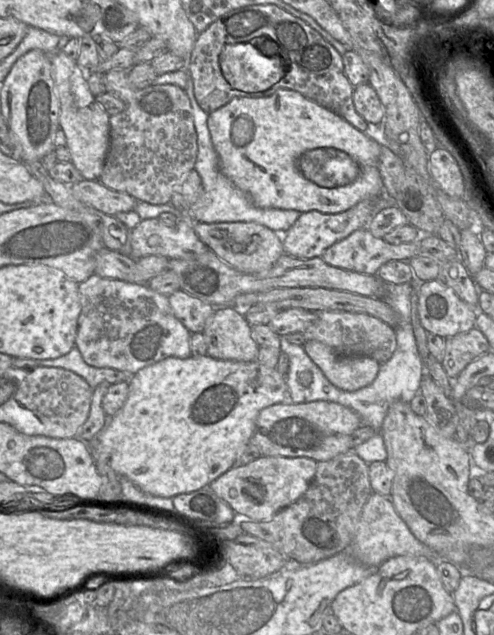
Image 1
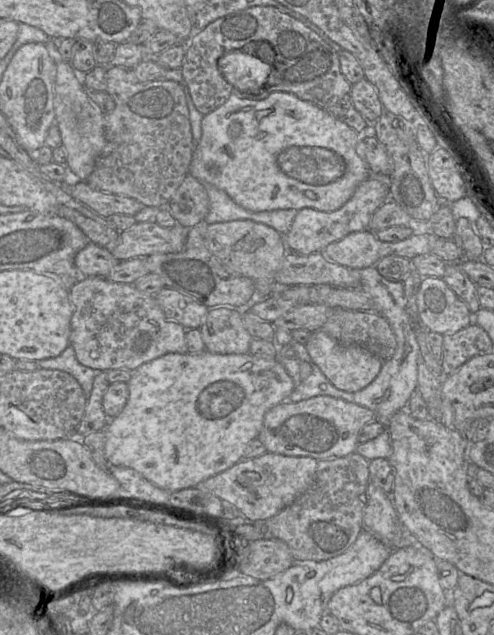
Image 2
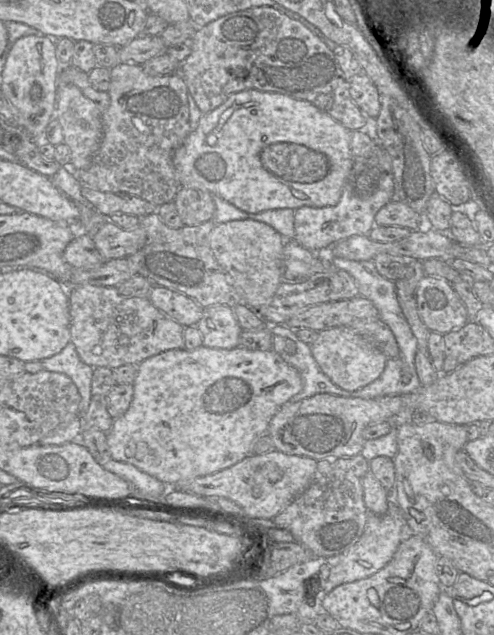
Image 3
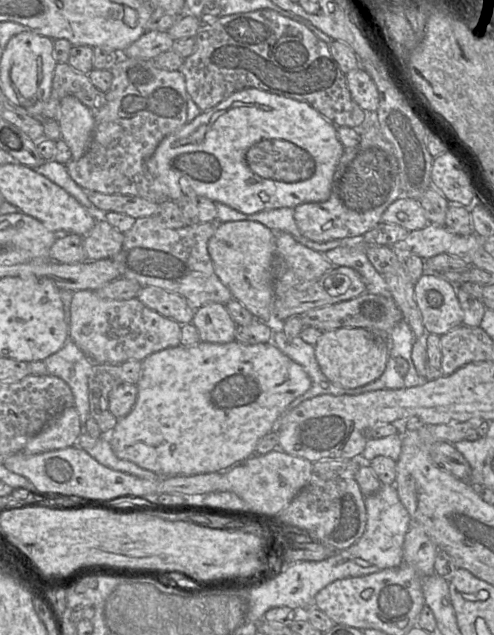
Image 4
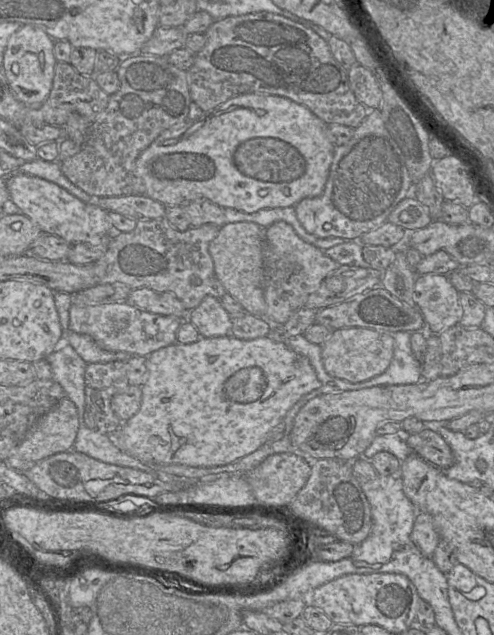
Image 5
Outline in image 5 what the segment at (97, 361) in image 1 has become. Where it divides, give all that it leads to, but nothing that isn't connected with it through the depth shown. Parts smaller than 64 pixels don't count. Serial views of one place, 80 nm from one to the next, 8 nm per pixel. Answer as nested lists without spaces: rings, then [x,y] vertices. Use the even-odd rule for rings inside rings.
[[[127,301],[96,306],[78,306],[72,303],[69,329],[88,335],[106,351],[148,357],[151,353],[176,342],[177,330],[184,320],[176,316],[153,314],[132,306]]]

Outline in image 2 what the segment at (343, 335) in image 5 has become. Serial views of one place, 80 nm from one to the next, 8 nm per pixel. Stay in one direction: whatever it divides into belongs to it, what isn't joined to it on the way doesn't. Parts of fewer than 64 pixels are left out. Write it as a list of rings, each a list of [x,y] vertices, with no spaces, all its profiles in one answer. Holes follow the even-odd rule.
[[[322,329],[313,332],[305,346],[313,362],[329,381],[346,392],[357,392],[368,386],[377,377],[384,362],[361,346],[340,343]]]

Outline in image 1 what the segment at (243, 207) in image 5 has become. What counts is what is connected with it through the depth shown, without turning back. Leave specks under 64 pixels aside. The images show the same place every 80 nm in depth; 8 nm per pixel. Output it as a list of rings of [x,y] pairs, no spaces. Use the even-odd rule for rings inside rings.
[[[278,89],[272,95],[263,98],[234,97],[226,105],[208,115],[207,126],[219,158],[221,172],[235,186],[244,191],[257,207],[291,209],[300,213],[316,210],[322,213],[336,214],[350,209],[364,199],[379,198],[384,195],[384,184],[379,171],[381,145],[341,116],[305,98],[294,90]]]

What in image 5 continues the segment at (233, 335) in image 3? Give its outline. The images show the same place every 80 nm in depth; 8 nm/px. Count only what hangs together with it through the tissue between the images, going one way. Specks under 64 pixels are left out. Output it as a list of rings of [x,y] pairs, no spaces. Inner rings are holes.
[[[206,296],[198,307],[188,313],[187,319],[195,326],[200,337],[222,337],[231,333],[231,317],[221,301],[213,296]]]

